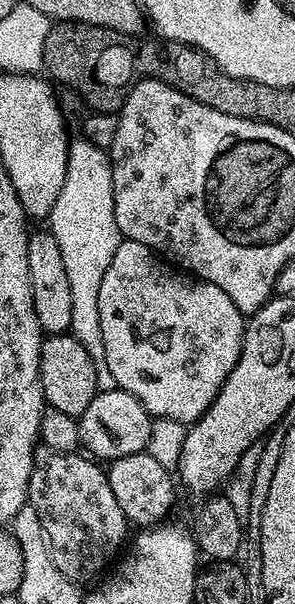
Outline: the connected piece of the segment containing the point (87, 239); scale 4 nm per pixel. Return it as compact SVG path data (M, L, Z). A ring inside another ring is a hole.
M88 139L70 140L70 163L66 165L64 186L60 186L60 194L56 198L56 206L52 206L48 217L48 230L60 242L60 258L64 258L64 270L68 270L68 286L72 290L72 322L70 332L82 343L84 350L92 354L92 362L96 362L96 378L99 392L107 392L118 387L116 378L108 370L108 362L104 358L104 334L100 330L100 282L104 282L104 274L112 262L112 254L116 254L116 246L124 239L116 226L114 213L114 195L112 194L112 170L107 149L97 148Z

